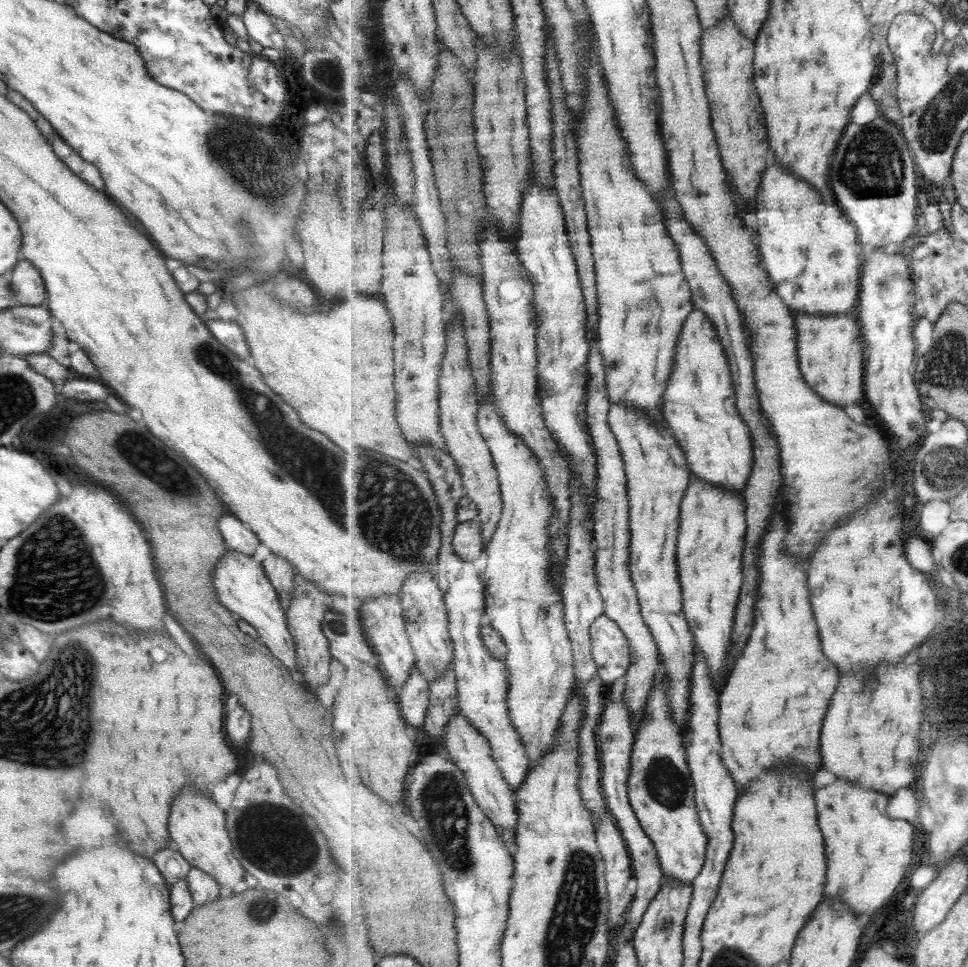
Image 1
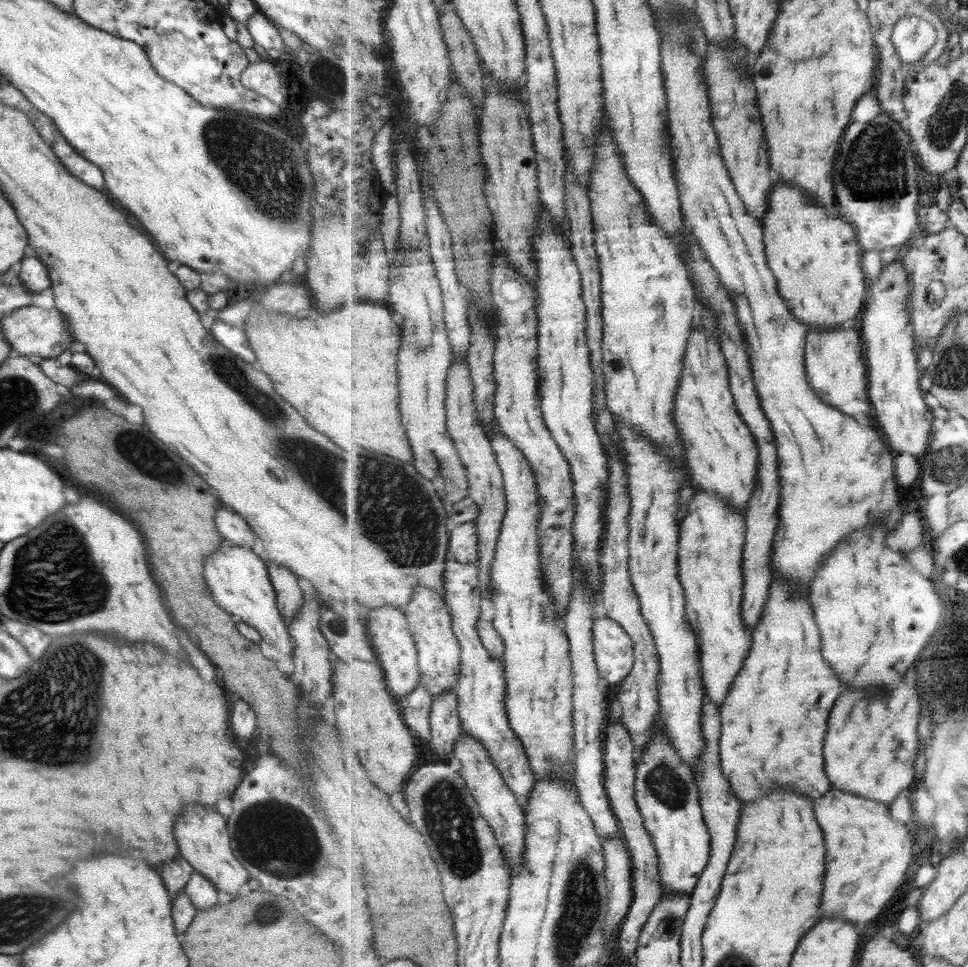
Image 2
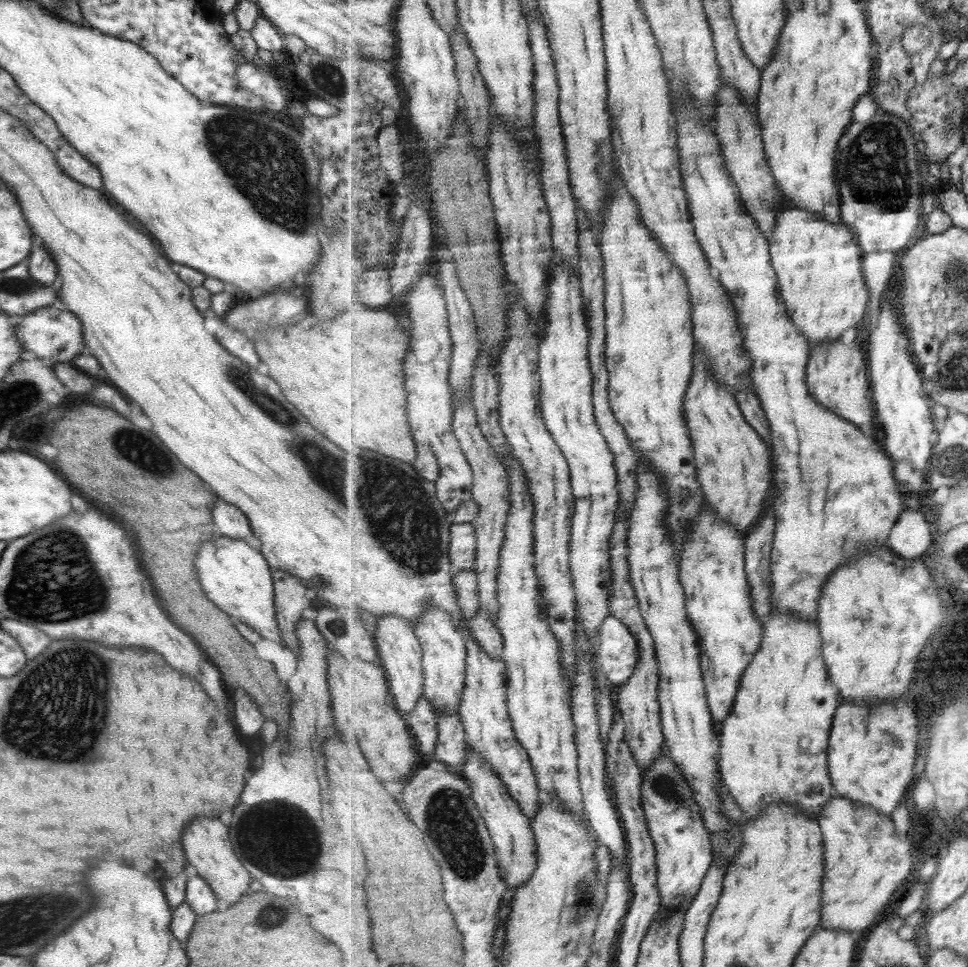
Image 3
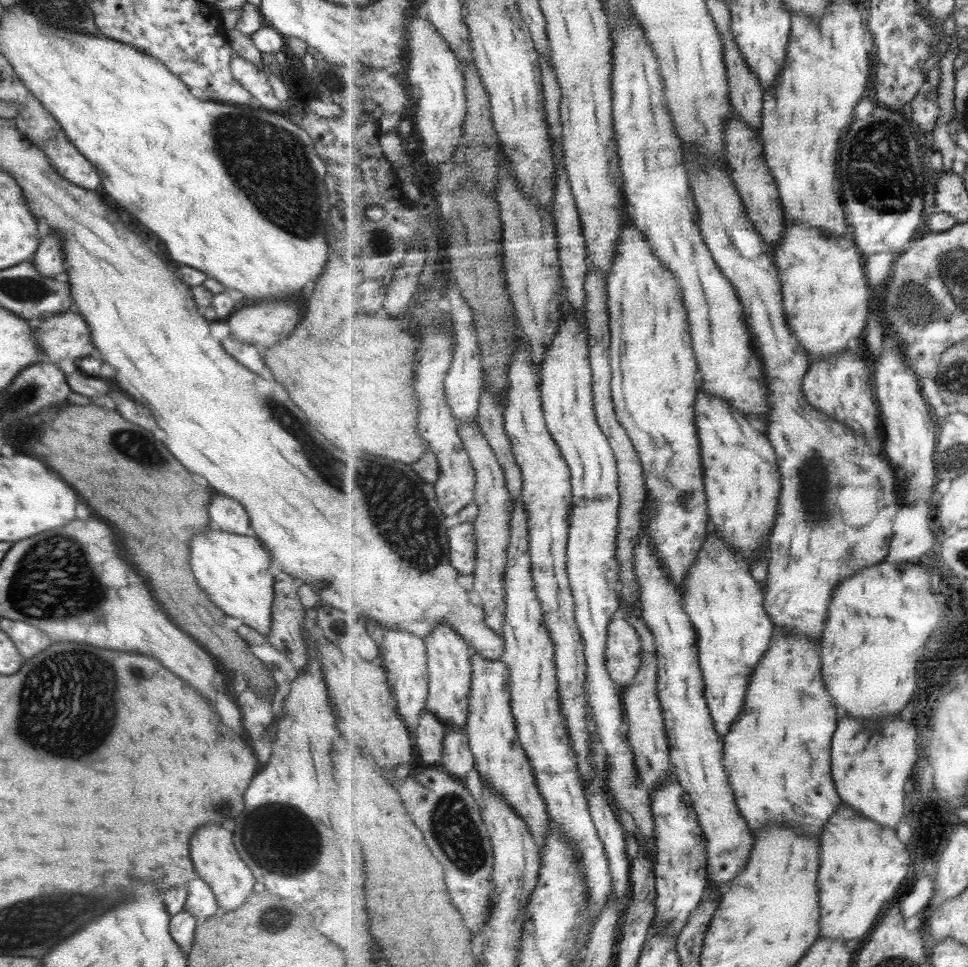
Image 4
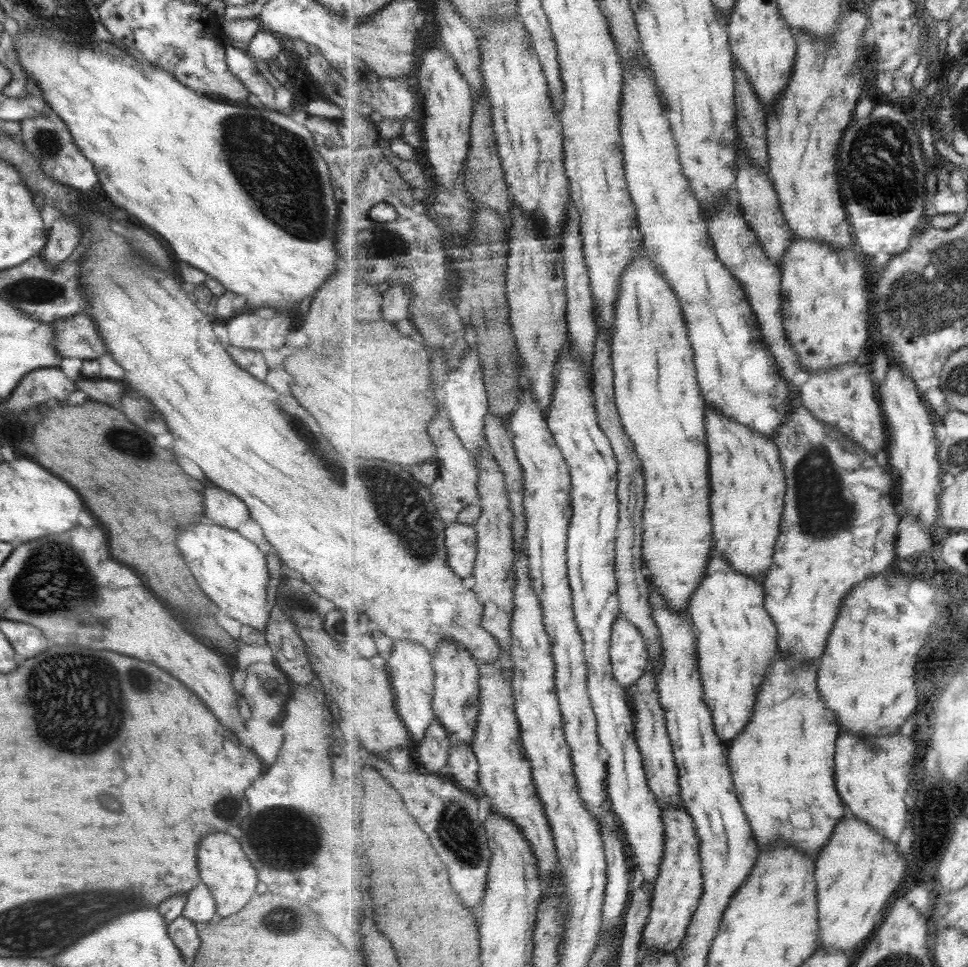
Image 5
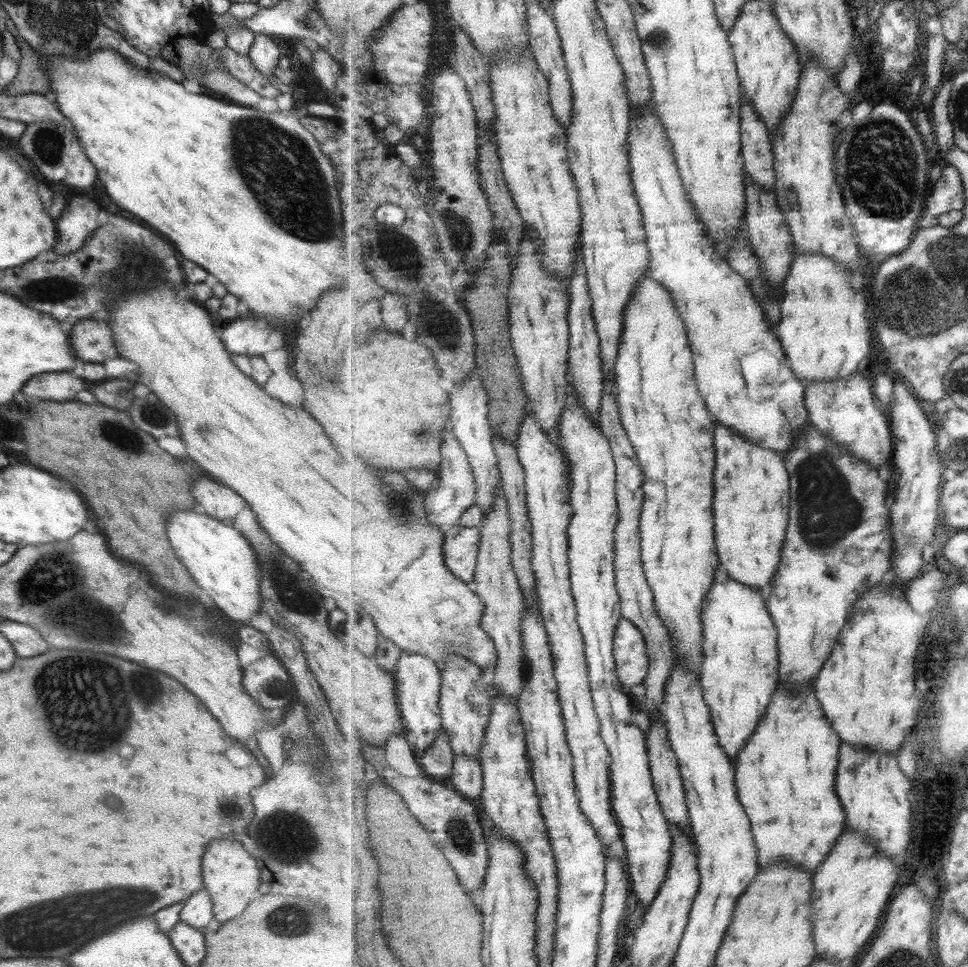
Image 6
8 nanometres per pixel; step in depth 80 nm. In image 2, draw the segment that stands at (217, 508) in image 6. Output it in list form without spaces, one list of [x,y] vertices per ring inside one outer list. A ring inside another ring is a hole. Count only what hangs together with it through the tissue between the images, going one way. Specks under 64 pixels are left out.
[[[217,510],[214,523],[224,542],[249,549],[253,546],[256,535],[237,513],[231,510]]]

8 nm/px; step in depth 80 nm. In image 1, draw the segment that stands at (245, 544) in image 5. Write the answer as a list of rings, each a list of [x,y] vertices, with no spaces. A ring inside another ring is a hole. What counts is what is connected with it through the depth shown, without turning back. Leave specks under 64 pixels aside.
[[[227,549],[227,553],[217,561],[217,564],[214,564],[212,583],[218,601],[236,618],[252,626],[265,648],[297,677],[294,638],[287,630],[286,618],[279,604],[278,594],[267,580],[259,560],[253,556],[245,556],[240,552]]]

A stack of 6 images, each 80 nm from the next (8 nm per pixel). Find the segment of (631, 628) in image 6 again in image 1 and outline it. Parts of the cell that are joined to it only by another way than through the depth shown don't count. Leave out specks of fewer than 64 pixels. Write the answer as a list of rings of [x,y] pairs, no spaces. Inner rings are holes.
[[[603,614],[591,625],[593,654],[604,684],[626,676],[632,666],[632,647],[617,621]]]

